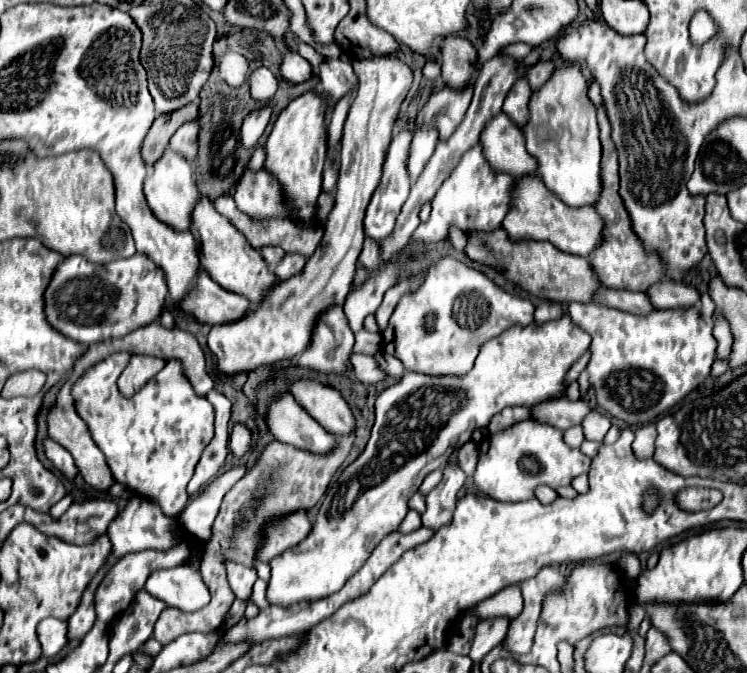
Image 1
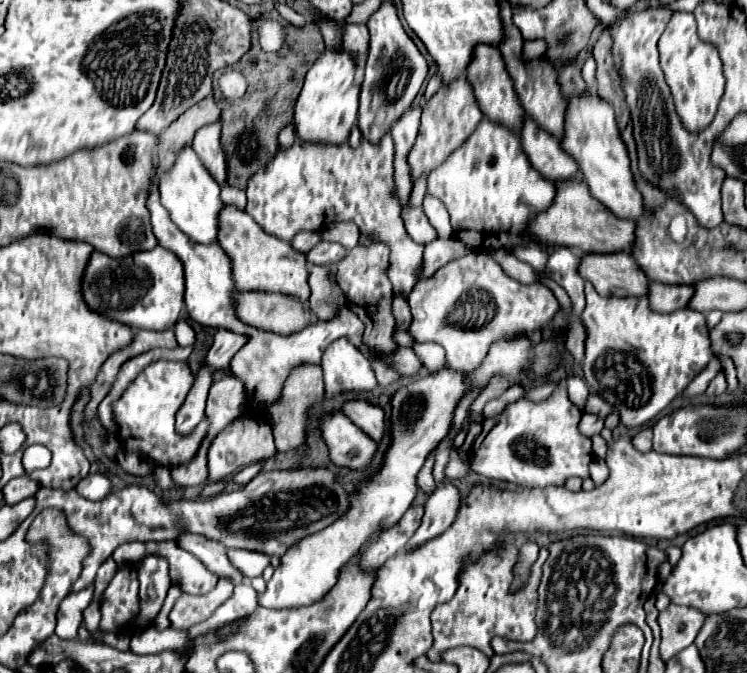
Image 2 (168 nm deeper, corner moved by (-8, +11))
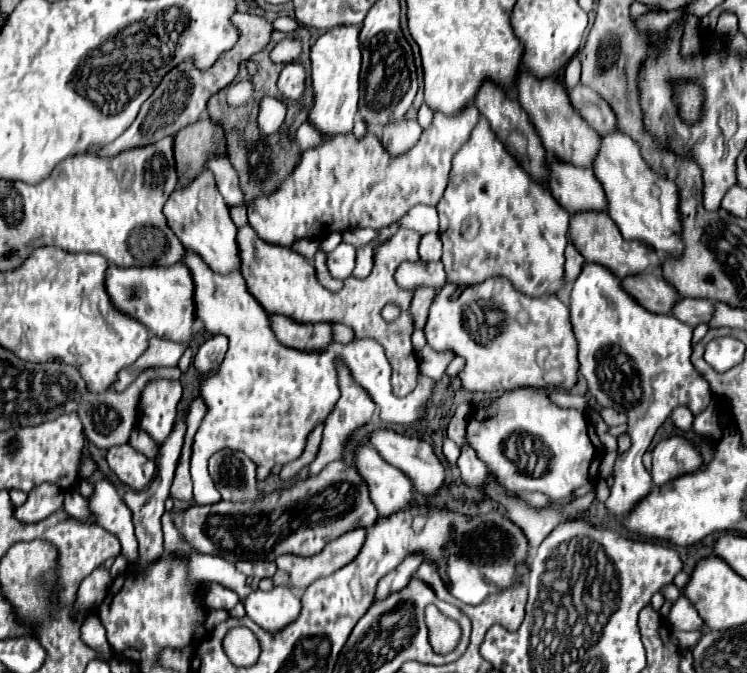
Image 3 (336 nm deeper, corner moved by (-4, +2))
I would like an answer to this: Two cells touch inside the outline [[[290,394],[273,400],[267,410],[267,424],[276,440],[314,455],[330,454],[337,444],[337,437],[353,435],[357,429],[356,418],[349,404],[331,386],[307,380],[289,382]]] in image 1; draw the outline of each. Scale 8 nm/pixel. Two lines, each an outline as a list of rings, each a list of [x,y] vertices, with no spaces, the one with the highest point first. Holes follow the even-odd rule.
[[[307,379],[290,381],[289,389],[294,399],[328,432],[336,437],[355,433],[354,413],[337,390]]]
[[[291,393],[283,394],[271,402],[266,418],[276,440],[299,450],[326,455],[337,444],[337,437],[314,420]]]

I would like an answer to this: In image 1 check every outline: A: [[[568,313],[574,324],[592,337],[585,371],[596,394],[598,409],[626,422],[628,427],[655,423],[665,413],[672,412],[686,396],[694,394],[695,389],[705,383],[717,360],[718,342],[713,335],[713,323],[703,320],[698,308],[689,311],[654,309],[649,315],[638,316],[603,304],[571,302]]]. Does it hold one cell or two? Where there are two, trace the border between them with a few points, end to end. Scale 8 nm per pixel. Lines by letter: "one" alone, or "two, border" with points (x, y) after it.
A: one

